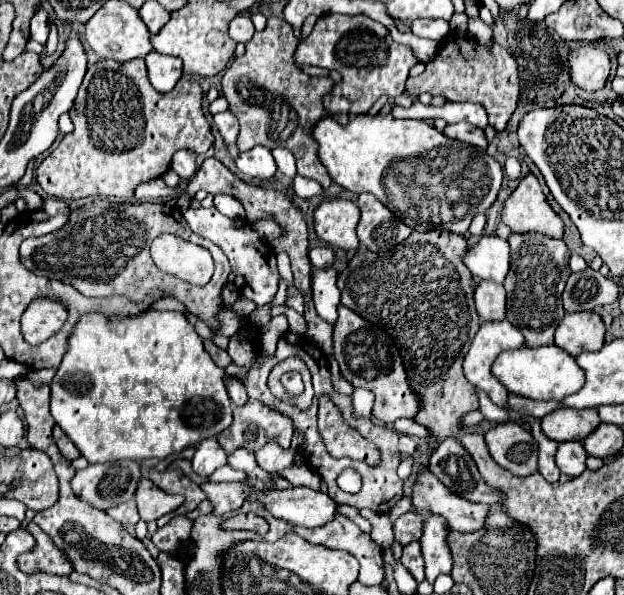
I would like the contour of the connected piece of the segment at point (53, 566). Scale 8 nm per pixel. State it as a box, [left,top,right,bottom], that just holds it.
[20,523,74,575]

